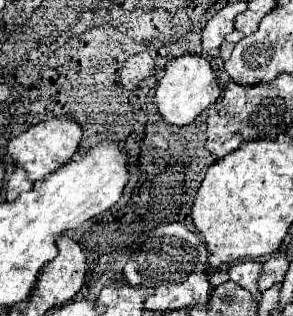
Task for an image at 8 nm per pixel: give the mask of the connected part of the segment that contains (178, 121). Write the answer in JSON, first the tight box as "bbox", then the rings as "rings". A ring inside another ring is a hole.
{"bbox":[156,53,220,125],"rings":[[[184,53],[180,57],[174,57],[166,63],[166,75],[158,81],[156,87],[156,105],[160,115],[172,123],[172,125],[188,125],[192,123],[200,111],[204,111],[208,105],[212,105],[216,101],[216,97],[220,95],[220,87],[214,81],[214,71],[210,67],[210,63],[200,57],[200,55],[192,55],[192,53]]]}

